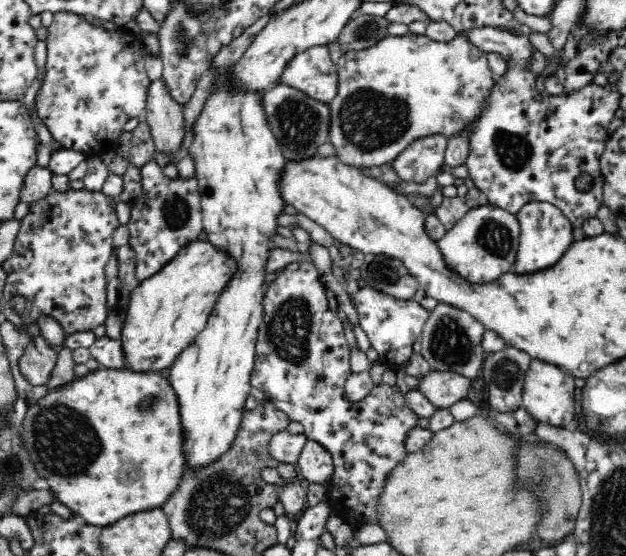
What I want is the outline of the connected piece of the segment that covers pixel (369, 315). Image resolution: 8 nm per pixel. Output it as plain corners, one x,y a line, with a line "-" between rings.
363,284
353,295
352,302
359,313
359,324
367,333
370,346
379,352
379,361
383,364
408,362
413,354
413,342
421,336
424,325
429,319
430,311
412,299
399,301
393,296

